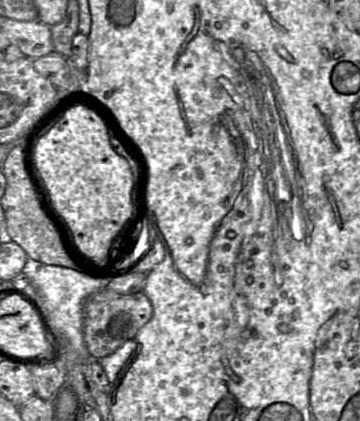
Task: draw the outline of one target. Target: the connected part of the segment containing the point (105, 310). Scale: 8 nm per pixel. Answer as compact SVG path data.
M105 288L89 296L83 304L82 323L90 357L98 360L113 354L126 341L134 339L152 315L152 304L143 291L123 295Z

